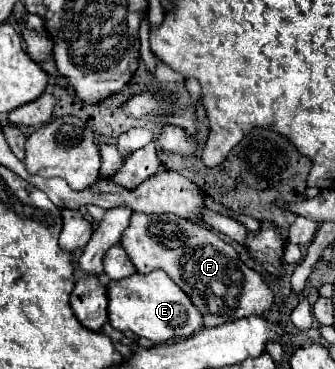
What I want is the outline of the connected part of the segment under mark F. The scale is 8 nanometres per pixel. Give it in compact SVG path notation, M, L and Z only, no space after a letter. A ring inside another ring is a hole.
M132 214L120 244L138 272L146 274L162 268L180 286L202 314L204 328L216 328L246 316L264 318L274 306L274 294L262 274L248 268L230 244L202 224L176 218L174 214Z

